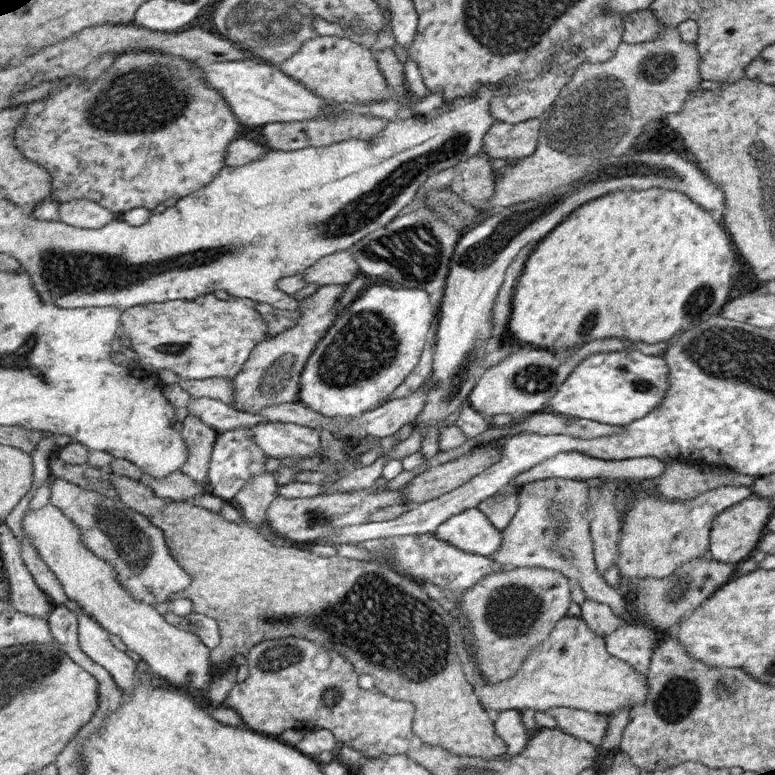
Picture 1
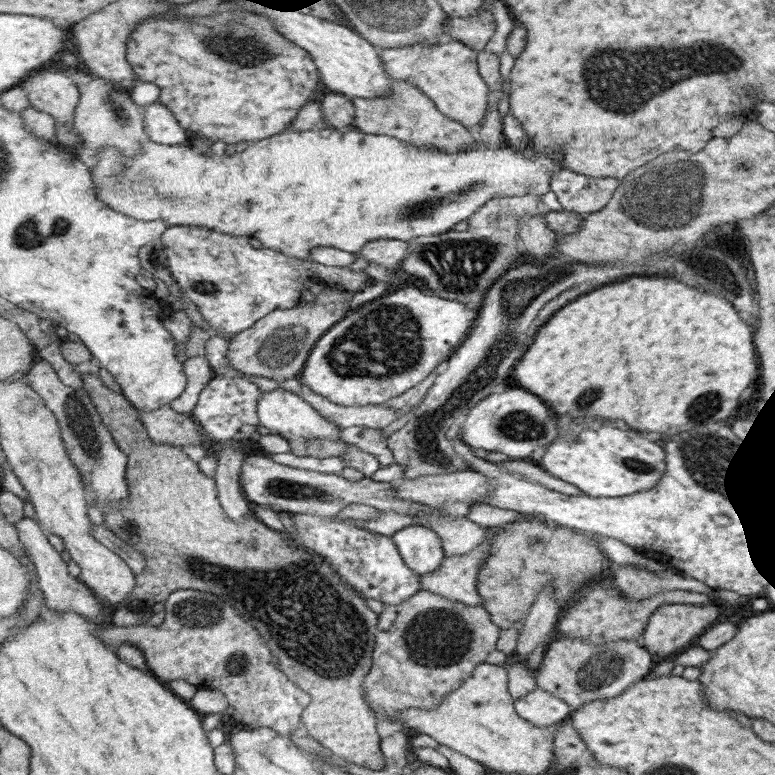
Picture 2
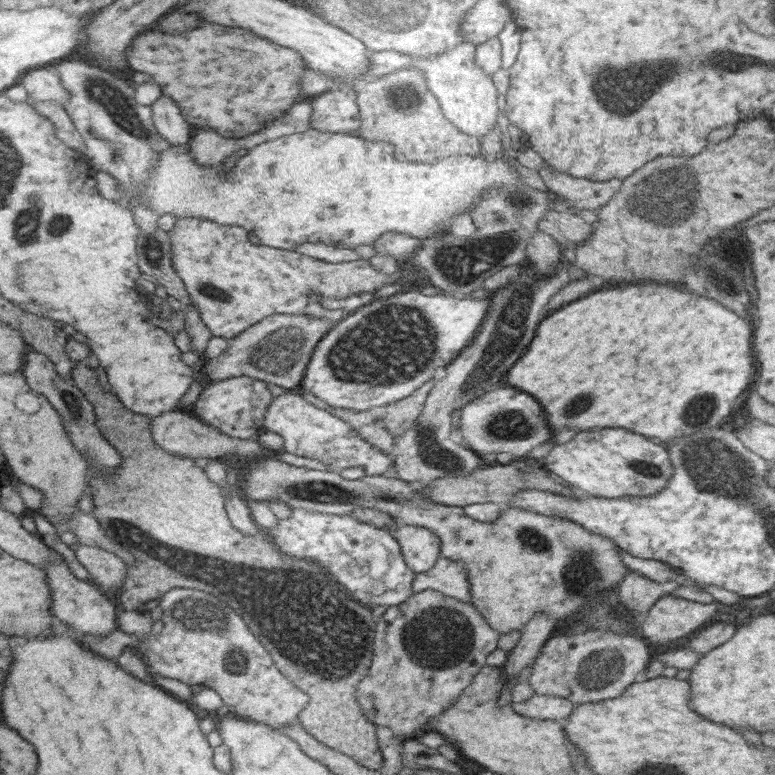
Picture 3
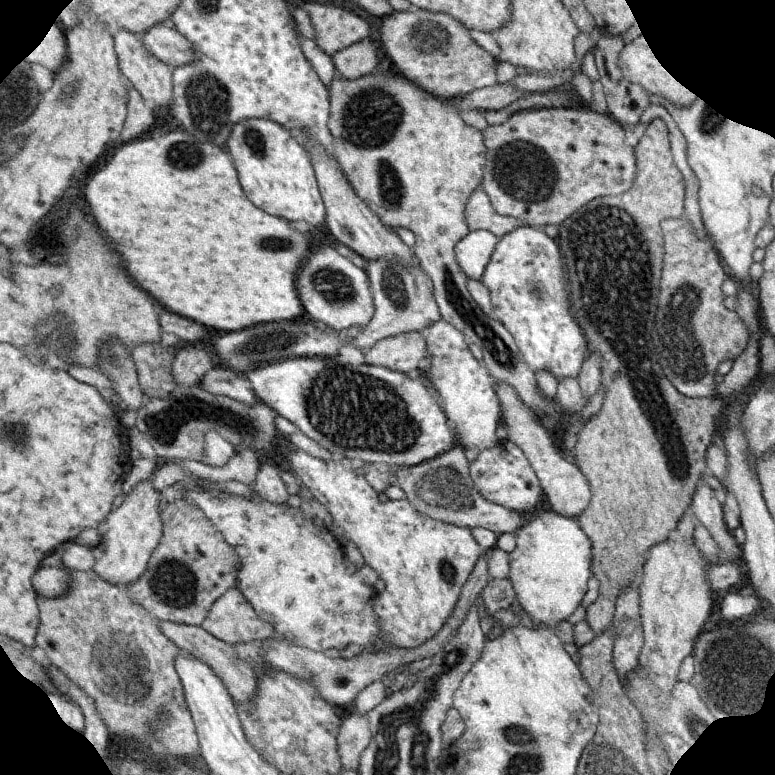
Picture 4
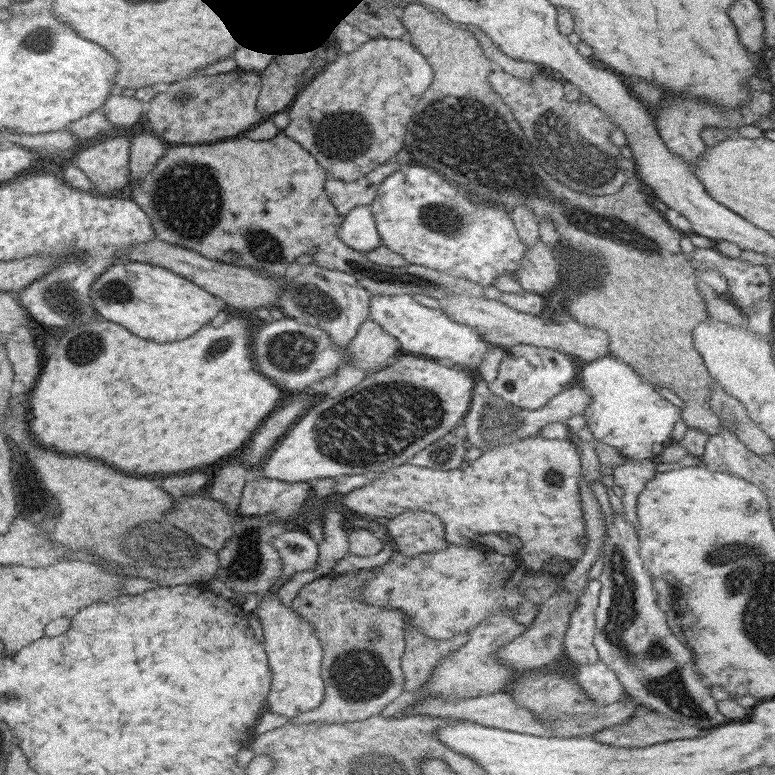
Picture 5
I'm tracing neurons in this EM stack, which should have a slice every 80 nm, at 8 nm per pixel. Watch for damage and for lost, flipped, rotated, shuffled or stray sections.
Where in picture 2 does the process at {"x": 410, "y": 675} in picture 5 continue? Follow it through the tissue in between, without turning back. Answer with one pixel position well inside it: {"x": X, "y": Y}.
{"x": 340, "y": 111}

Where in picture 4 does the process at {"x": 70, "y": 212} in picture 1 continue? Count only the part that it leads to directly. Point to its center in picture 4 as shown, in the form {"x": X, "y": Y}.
{"x": 353, "y": 735}

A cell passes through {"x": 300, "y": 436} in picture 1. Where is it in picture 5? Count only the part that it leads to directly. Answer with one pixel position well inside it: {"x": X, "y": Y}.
{"x": 429, "y": 332}

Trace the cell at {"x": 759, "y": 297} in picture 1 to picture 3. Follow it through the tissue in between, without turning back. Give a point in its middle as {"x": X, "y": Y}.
{"x": 772, "y": 444}

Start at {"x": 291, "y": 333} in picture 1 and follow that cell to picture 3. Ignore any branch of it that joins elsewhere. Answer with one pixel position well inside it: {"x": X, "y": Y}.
{"x": 278, "y": 350}

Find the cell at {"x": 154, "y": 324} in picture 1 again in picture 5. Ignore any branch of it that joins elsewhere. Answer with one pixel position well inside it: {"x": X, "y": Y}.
{"x": 529, "y": 488}

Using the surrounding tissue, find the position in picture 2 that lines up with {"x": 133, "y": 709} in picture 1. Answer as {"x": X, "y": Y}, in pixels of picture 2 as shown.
{"x": 45, "y": 613}

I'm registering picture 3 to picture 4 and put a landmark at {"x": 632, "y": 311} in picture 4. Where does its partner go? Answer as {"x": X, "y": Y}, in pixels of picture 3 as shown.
{"x": 264, "y": 612}

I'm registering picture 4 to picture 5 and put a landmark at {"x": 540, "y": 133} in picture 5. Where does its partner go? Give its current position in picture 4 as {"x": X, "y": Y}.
{"x": 672, "y": 302}

